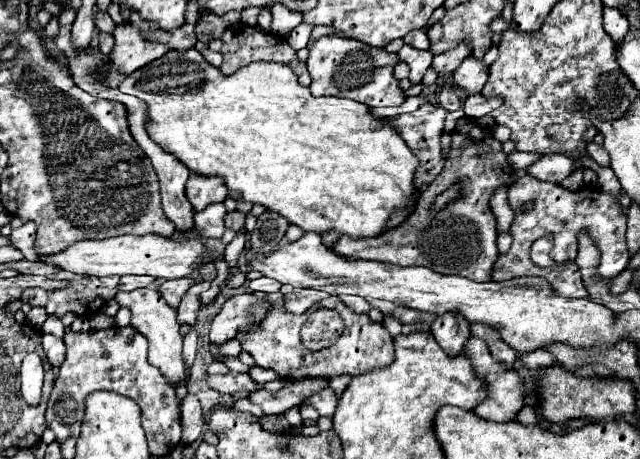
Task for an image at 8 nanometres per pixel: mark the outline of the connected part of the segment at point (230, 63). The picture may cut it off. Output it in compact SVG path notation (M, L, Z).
M239 22L239 24L233 24L225 30L223 34L223 48L221 48L221 54L223 54L223 64L221 64L221 72L223 74L233 74L237 72L239 68L255 62L255 60L269 60L269 62L283 62L287 66L291 66L299 78L299 82L303 86L309 86L311 84L311 78L309 78L309 72L307 72L307 66L305 62L301 62L297 58L297 52L287 44L285 38L281 36L275 36L275 34L265 34L265 32L259 32L259 30L253 30L251 26Z

